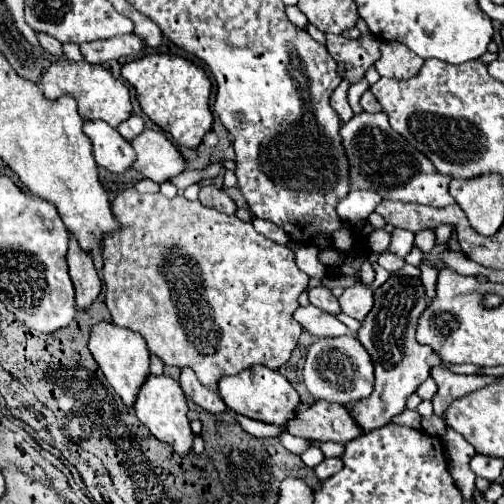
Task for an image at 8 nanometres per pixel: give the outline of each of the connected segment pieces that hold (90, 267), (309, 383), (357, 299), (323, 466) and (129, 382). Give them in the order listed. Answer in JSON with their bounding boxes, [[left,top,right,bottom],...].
[[69,237,101,309],[303,337,373,405],[339,283,373,321],[315,459,343,481],[89,321,151,409]]

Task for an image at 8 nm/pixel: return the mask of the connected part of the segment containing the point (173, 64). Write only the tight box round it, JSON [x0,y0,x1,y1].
[121,53,213,147]

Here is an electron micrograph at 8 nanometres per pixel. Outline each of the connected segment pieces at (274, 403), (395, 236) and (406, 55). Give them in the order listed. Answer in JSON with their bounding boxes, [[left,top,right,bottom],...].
[[219,365,299,427],[388,228,415,258],[375,41,423,79]]

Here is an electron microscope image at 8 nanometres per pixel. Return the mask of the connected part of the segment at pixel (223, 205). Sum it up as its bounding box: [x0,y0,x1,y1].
[199,185,235,215]

